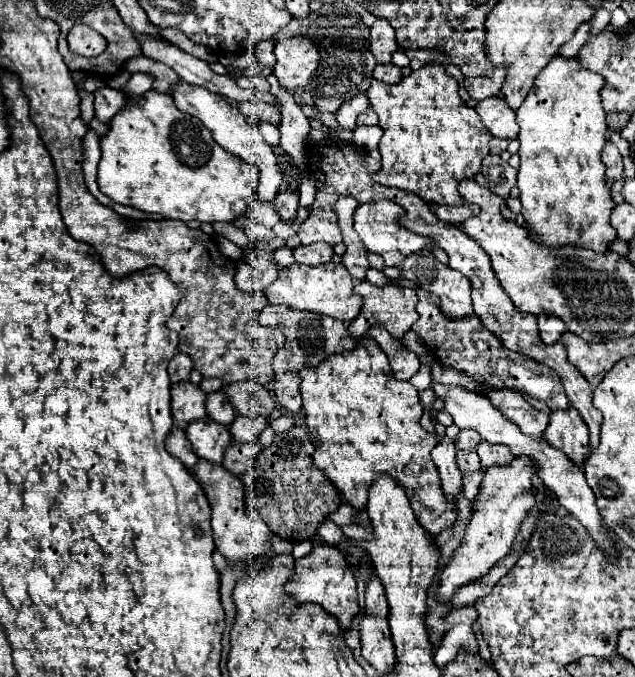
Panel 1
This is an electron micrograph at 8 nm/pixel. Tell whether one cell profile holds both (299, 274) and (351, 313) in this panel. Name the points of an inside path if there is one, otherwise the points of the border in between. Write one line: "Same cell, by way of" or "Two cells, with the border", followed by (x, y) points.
Same cell, by way of (304, 288), (318, 305)

